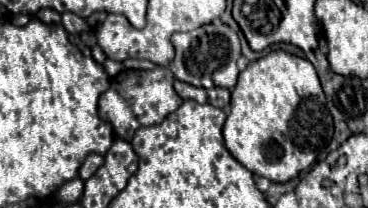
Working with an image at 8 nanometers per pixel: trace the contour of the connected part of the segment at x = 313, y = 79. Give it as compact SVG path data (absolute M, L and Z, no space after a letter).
M285 50L253 60L239 72L223 138L235 160L271 182L287 182L307 170L333 138L333 118L325 108L325 94L313 64Z

